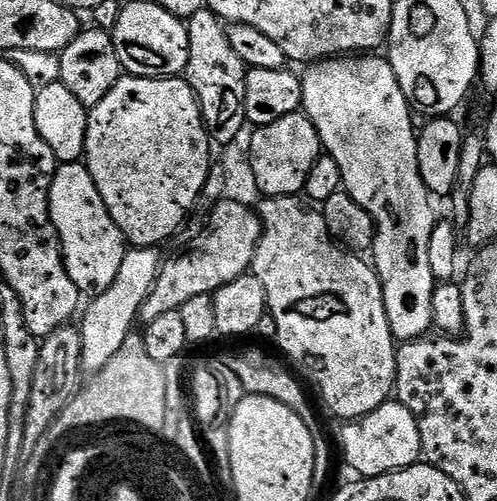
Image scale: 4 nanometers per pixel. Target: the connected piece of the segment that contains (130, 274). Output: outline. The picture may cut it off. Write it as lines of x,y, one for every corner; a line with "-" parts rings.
132,247
122,258
120,271
113,284
105,292
96,295
88,308
84,309
79,323
82,336
80,373
85,376
96,374
120,351
128,335
132,333
139,311
144,304
161,265
160,251
156,247

